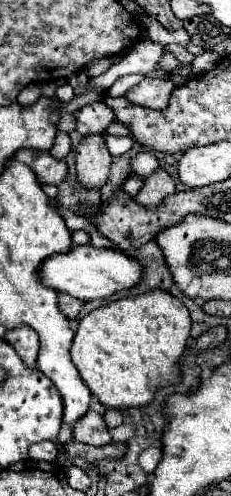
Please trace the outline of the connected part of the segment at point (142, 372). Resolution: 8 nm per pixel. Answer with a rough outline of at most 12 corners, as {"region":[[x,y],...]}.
{"region":[[169,292],[81,318],[71,358],[105,408],[181,382],[189,310]]}

